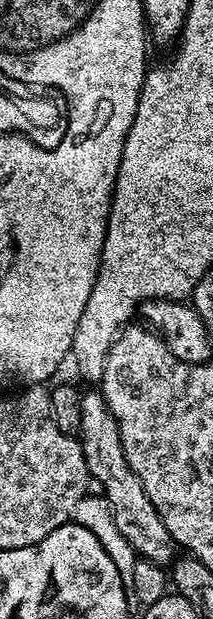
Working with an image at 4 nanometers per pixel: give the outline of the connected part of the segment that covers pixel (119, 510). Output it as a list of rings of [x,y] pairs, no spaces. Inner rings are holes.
[[[99,391],[86,392],[81,398],[79,440],[83,459],[89,468],[89,476],[94,482],[98,481],[101,484],[100,492],[111,507],[111,515],[115,518],[115,527],[119,527],[123,539],[127,539],[127,543],[131,543],[138,558],[153,561],[162,567],[168,566],[178,556],[179,546],[167,531],[167,527],[163,527],[163,519],[159,519],[159,511],[155,511],[155,503],[151,503],[151,499],[147,499],[147,491],[143,491],[143,483],[139,483],[139,475],[135,475],[131,471],[131,467],[123,455],[119,427],[107,407],[105,396]]]

